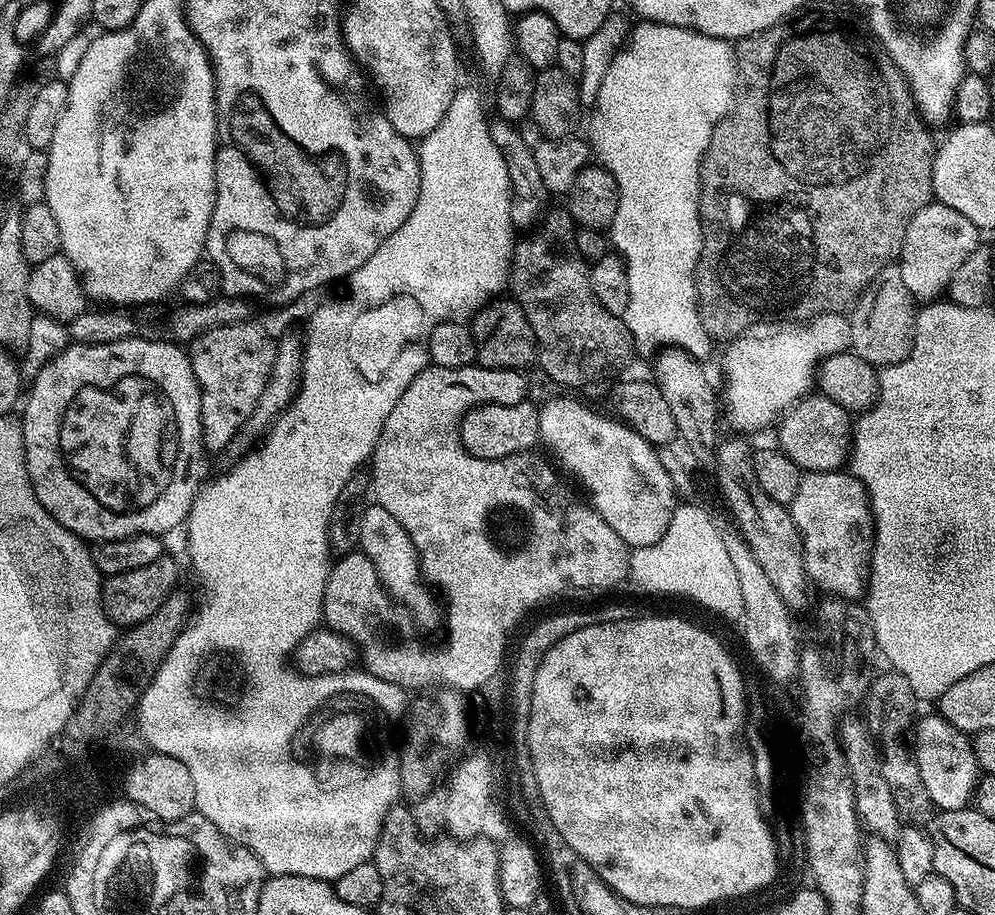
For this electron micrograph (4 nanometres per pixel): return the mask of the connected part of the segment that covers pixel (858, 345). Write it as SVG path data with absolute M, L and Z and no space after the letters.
M899 263L887 264L874 279L865 286L864 293L858 297L850 309L848 316L848 342L851 351L858 358L873 366L897 364L908 357L912 349L912 334L916 326L917 305L914 303L910 290L906 290L906 282L902 282L902 270Z

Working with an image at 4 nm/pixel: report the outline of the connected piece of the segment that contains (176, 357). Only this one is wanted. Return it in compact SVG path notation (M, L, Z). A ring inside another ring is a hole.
M137 334L128 340L119 340L109 344L77 344L69 343L52 360L46 361L42 370L31 377L29 386L26 388L26 399L24 404L24 420L22 427L24 430L24 453L26 454L26 470L30 474L30 482L38 502L50 513L55 520L66 530L70 530L75 536L80 537L85 542L99 542L101 540L125 540L128 536L159 536L165 535L160 528L148 528L148 512L143 508L137 512L111 512L109 508L104 508L98 498L90 496L80 484L79 480L68 471L68 465L64 463L64 455L60 452L60 427L62 418L66 414L66 406L78 394L78 390L83 388L98 387L106 388L110 384L117 384L122 378L127 376L141 376L146 378L151 384L157 384L160 393L167 398L170 406L174 410L176 419L176 429L180 435L180 449L182 455L178 460L192 460L196 464L196 481L203 485L206 480L206 449L204 447L204 435L202 434L202 398L200 397L200 387L198 378L194 378L192 363L187 351L181 345L171 343L163 338L147 338L143 340L143 335ZM192 420L196 420L196 452L192 452Z

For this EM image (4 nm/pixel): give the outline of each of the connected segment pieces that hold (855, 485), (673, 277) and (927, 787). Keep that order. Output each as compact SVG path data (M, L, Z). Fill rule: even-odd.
M844 470L804 472L790 505L800 535L807 579L845 602L856 602L867 591L874 529L868 495L859 479Z
M652 20L636 22L624 49L613 58L600 80L600 89L596 92L596 109L592 112L592 129L586 134L590 141L591 151L595 159L614 174L618 182L620 197L618 198L618 214L614 214L614 222L610 229L610 244L618 253L626 266L626 274L630 278L630 306L625 310L622 317L624 325L632 335L635 347L656 348L678 348L689 356L703 358L708 351L714 347L714 341L704 329L704 320L700 317L698 297L696 295L696 264L700 260L700 246L702 237L700 235L700 163L704 161L704 152L715 130L717 122L728 114L732 107L734 93L736 90L736 58L734 48L727 40L719 40L713 36L707 36L701 32L695 32L693 28L679 28L673 24L656 24Z
M940 715L922 716L914 724L914 736L916 732L914 759L924 787L925 797L929 801L933 800L937 804L935 806L937 809L945 812L969 807L976 794L978 779L976 755L972 753L969 741Z

